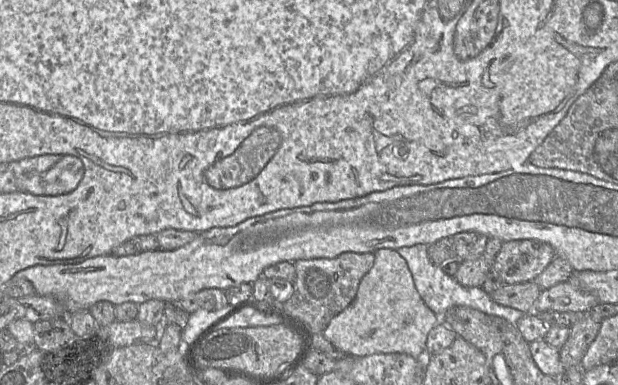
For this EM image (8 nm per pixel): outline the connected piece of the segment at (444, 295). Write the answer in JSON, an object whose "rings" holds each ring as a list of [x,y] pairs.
{"rings":[[[416,244],[409,247],[396,249],[398,253],[406,260],[409,270],[412,274],[415,287],[425,302],[425,304],[439,317],[444,316],[448,309],[454,306],[467,306],[486,314],[504,318],[512,324],[528,313],[520,310],[502,306],[494,302],[489,294],[482,287],[465,287],[457,282],[455,277],[446,274],[440,266],[435,265],[428,256],[428,245]]]}

